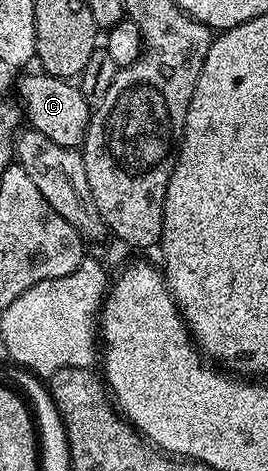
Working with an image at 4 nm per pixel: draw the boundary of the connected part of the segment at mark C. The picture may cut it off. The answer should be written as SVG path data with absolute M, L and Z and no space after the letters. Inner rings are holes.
M36 72L27 74L19 82L19 98L22 113L29 121L30 129L41 132L53 140L53 144L82 147L93 113L92 103L85 100L78 85L66 78ZM23 101L23 102L22 102Z

